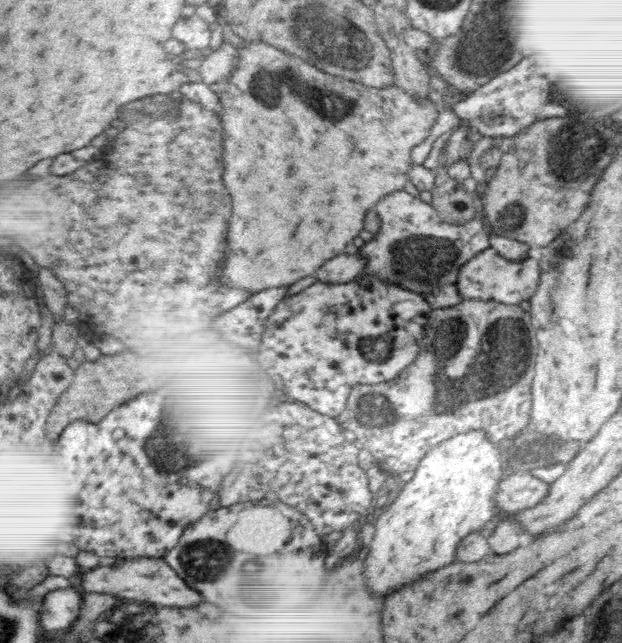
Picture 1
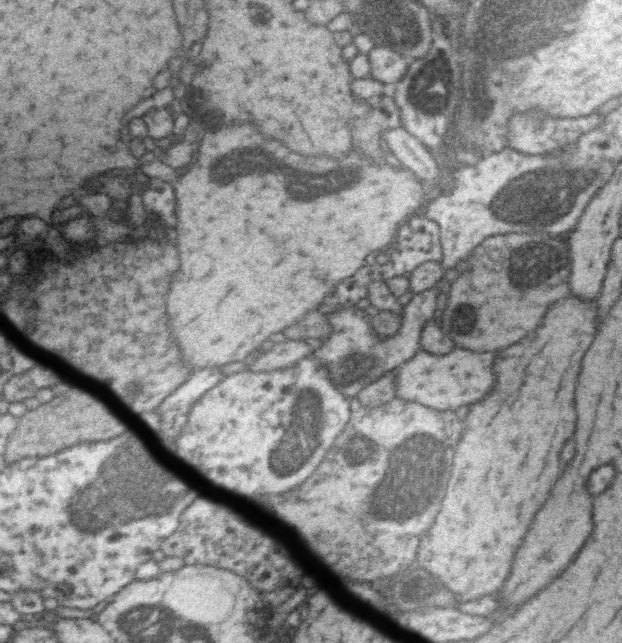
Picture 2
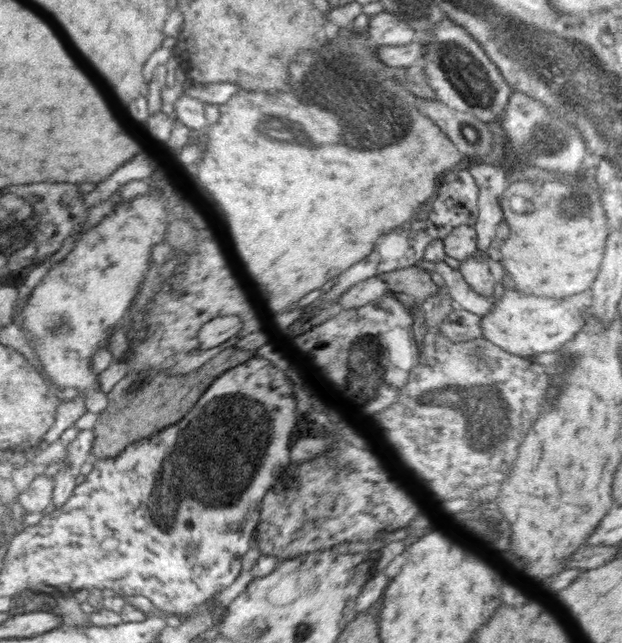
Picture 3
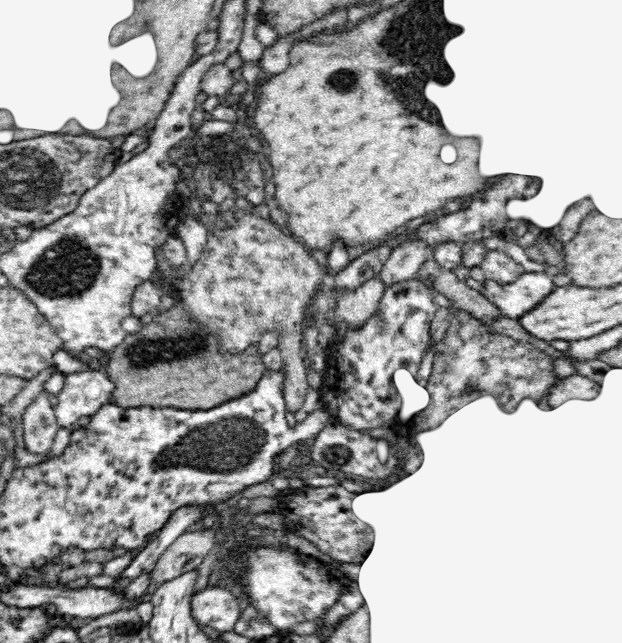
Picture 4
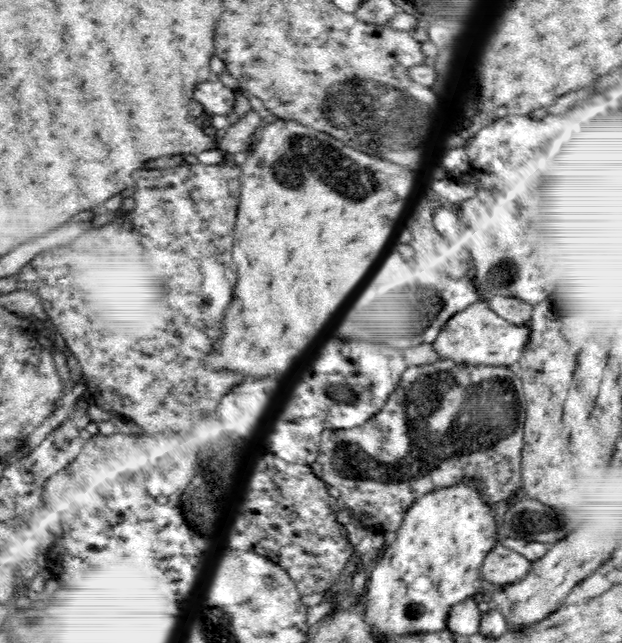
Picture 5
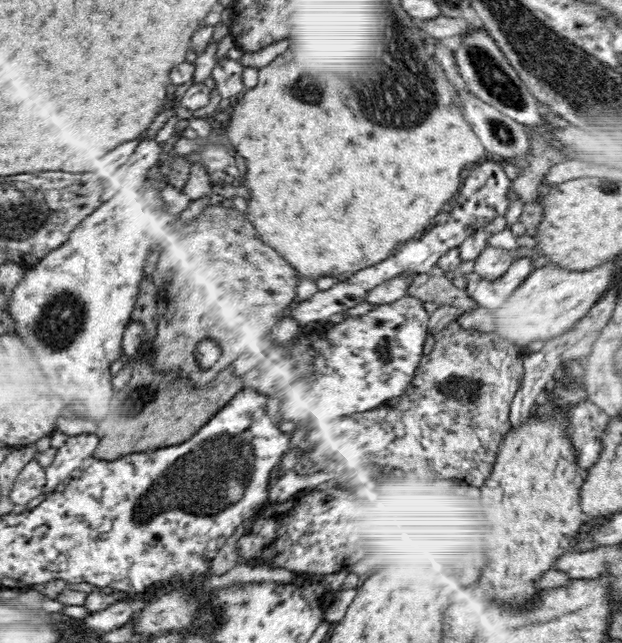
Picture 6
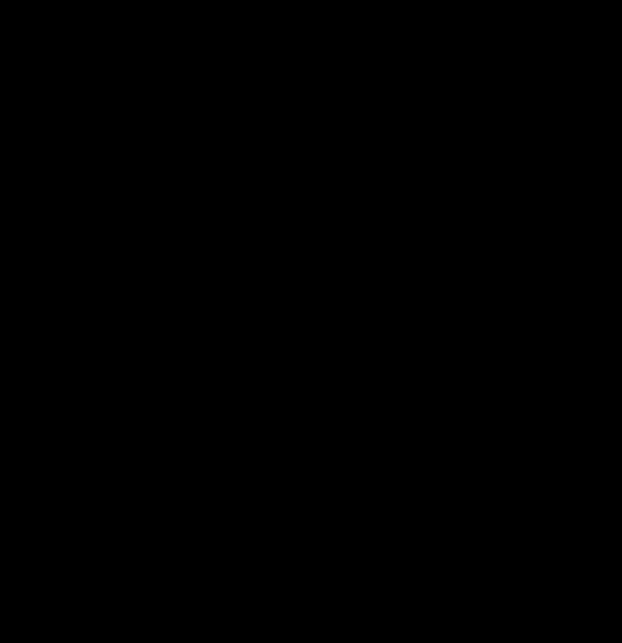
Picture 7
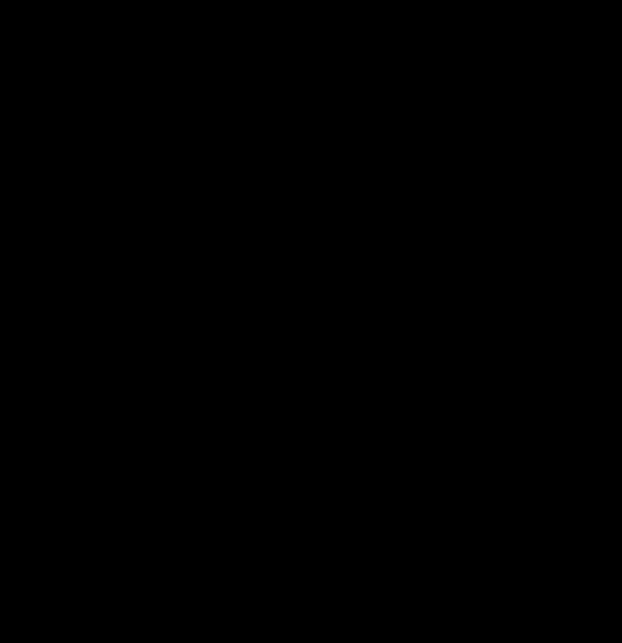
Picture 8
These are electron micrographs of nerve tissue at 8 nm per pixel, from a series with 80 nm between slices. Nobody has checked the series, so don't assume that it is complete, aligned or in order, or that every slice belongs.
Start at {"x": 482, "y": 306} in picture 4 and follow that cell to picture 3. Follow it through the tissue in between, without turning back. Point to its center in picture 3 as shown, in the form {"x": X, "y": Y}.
{"x": 415, "y": 282}

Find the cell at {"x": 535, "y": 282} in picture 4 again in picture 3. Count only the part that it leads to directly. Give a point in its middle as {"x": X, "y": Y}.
{"x": 463, "y": 296}

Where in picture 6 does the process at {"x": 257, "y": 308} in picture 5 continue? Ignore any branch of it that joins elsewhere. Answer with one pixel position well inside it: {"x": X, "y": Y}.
{"x": 337, "y": 141}

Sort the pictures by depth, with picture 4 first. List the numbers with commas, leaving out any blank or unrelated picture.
4, 6, 3, 2, 1, 5

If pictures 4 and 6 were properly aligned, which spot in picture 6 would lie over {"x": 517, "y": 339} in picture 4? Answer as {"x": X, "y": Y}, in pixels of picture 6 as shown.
{"x": 500, "y": 335}

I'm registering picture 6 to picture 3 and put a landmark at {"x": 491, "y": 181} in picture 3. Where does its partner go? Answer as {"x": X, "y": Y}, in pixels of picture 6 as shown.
{"x": 516, "y": 171}

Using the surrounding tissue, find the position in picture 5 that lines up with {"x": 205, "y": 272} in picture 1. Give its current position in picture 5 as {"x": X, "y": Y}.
{"x": 214, "y": 345}

